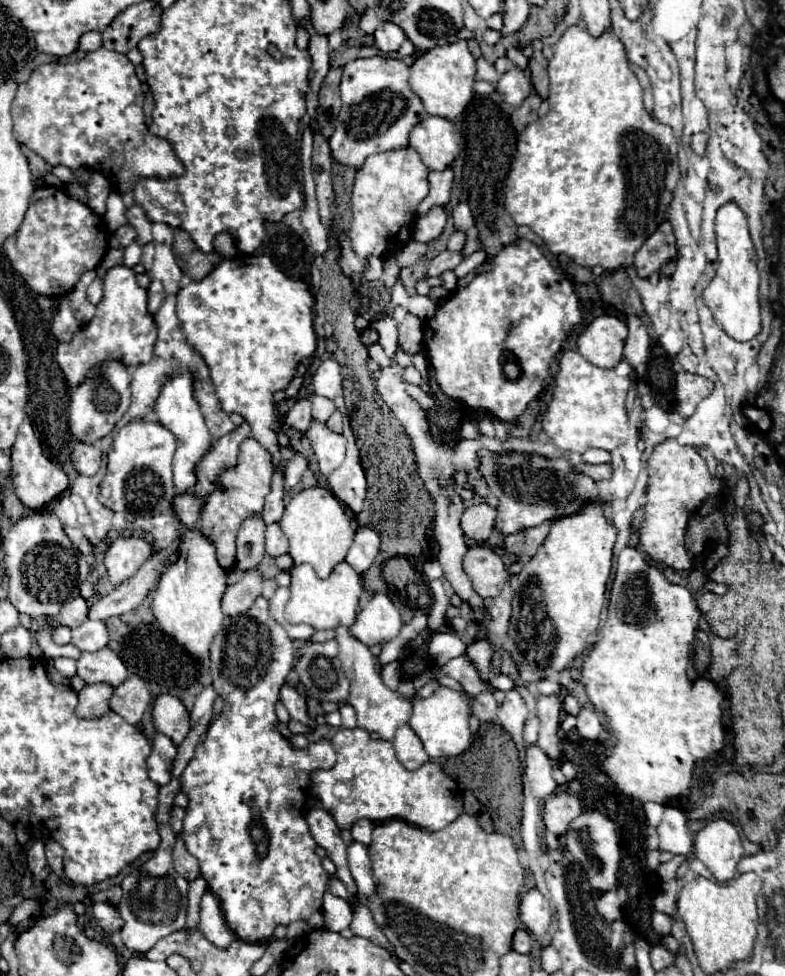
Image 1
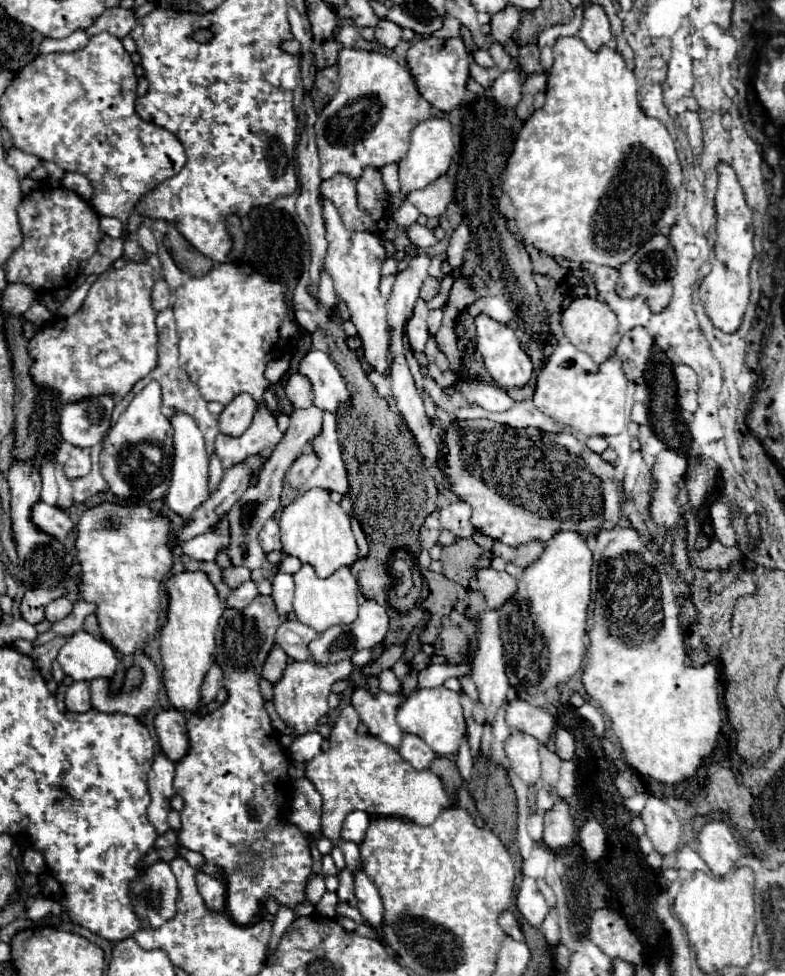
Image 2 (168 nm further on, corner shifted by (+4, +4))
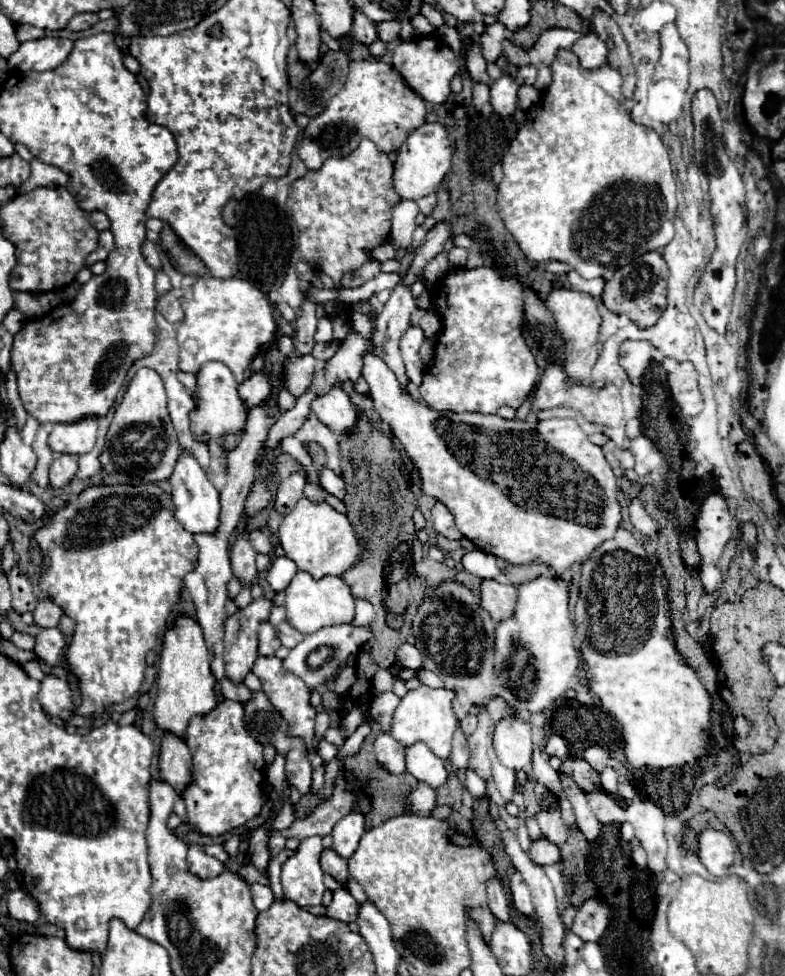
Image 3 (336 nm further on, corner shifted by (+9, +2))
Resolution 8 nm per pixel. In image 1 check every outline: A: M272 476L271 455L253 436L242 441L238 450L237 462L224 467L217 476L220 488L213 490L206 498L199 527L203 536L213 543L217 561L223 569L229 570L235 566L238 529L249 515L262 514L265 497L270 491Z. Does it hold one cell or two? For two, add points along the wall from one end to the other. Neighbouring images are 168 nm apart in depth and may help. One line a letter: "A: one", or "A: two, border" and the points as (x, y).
A: one

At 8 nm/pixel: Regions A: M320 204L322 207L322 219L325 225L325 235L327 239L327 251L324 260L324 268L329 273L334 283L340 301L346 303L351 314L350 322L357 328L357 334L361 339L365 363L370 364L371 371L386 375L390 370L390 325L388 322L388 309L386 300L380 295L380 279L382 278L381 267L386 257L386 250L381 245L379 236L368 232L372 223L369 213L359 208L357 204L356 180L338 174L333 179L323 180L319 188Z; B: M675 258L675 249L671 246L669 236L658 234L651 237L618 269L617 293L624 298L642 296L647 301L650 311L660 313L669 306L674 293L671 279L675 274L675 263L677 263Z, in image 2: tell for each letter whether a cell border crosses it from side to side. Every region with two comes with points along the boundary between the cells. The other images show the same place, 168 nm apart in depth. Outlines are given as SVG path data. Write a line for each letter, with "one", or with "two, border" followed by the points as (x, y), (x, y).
A: two, border (320, 196), (325, 196), (332, 203), (342, 222), (348, 228), (367, 231)
B: one

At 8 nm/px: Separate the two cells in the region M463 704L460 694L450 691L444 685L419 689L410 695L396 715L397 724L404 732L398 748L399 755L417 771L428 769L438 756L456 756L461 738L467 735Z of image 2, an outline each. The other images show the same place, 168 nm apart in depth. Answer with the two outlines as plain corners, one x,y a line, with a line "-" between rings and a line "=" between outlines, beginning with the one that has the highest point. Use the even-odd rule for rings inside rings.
444,685
419,689
399,707
396,715
397,724
404,733
421,737
438,756
450,758
450,756
456,756
461,738
467,735
463,704
460,694
450,691
=
403,733
398,753
411,767
417,769
417,771
428,769
432,761
438,757
421,737
411,735
411,733

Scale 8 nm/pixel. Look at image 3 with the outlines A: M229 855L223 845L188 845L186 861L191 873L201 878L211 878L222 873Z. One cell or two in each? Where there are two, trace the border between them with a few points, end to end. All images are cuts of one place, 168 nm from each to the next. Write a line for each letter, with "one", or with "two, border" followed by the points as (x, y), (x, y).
A: two, border (203, 847), (206, 853), (224, 864)

